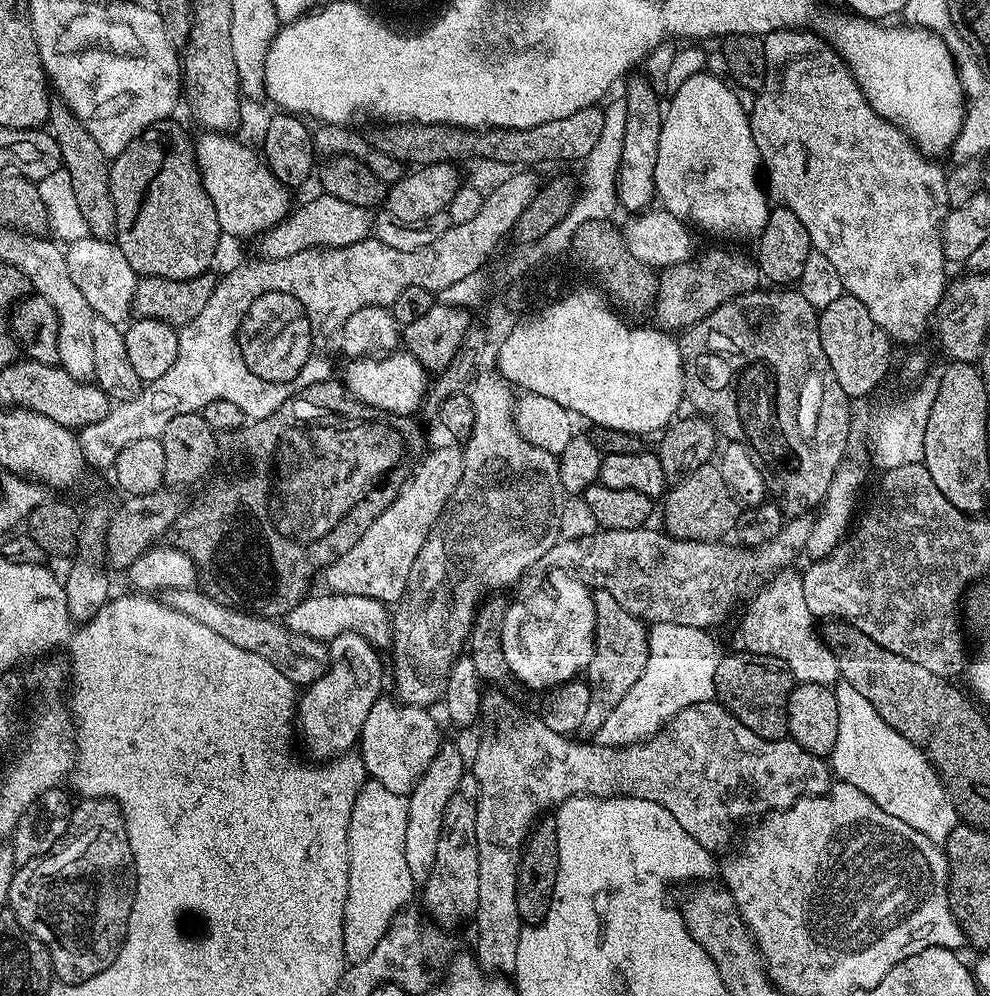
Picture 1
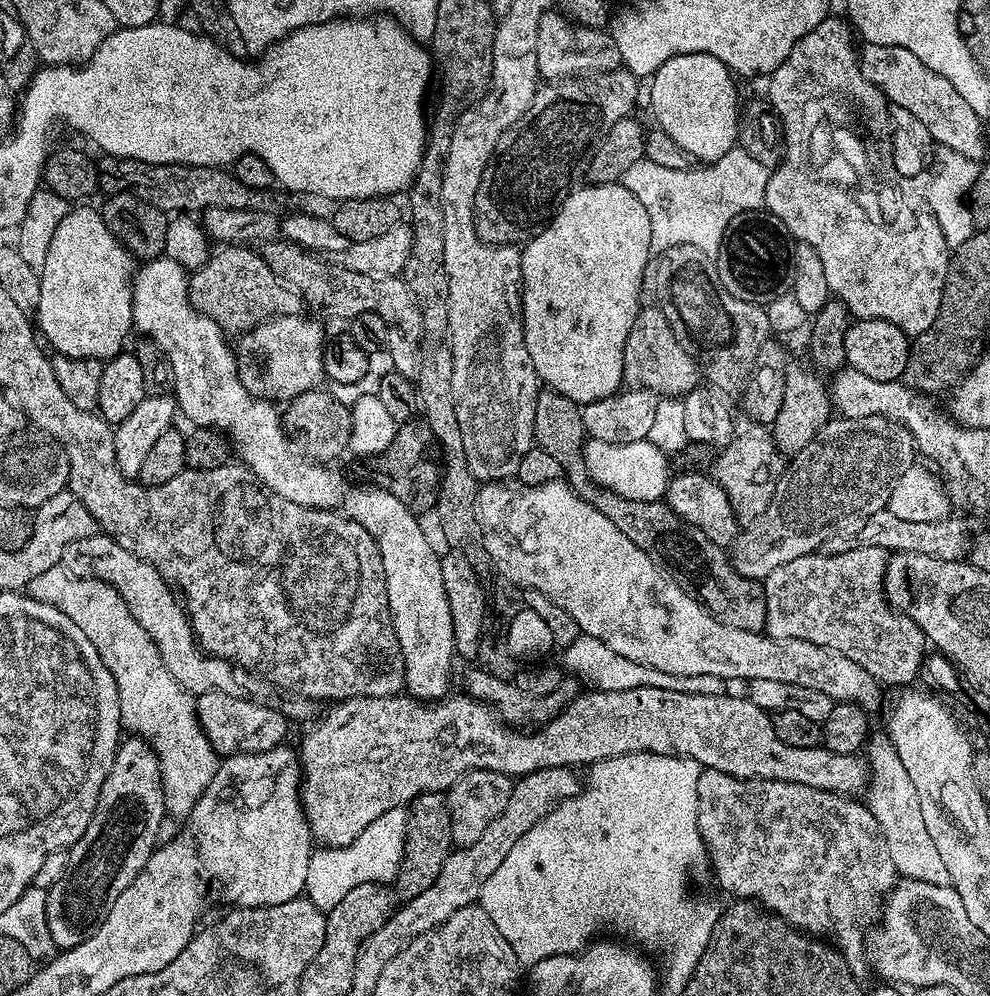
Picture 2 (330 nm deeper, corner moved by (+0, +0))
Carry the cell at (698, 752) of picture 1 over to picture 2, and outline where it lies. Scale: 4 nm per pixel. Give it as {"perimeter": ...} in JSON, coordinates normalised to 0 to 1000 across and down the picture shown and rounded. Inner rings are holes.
{"perimeter":[[[713,771],[708,774],[707,780],[705,781],[705,829],[707,830],[707,839],[711,842],[711,850],[715,855],[719,854],[719,867],[723,870],[723,884],[732,892],[735,896],[740,896],[740,901],[751,902],[754,904],[761,905],[776,913],[777,917],[781,920],[788,921],[789,924],[795,926],[795,928],[801,928],[803,932],[808,933],[810,936],[817,938],[832,938],[828,936],[844,936],[846,945],[846,951],[853,958],[853,964],[857,968],[857,972],[860,974],[861,979],[869,982],[872,981],[873,975],[878,975],[879,968],[875,963],[875,956],[873,960],[873,931],[879,929],[884,923],[885,925],[890,921],[891,918],[891,905],[896,901],[897,897],[905,891],[907,887],[907,877],[903,869],[903,861],[899,861],[899,852],[895,850],[895,841],[891,837],[888,825],[883,821],[880,811],[877,810],[876,806],[870,805],[869,807],[865,801],[858,801],[848,798],[847,795],[835,795],[834,793],[826,793],[822,789],[814,789],[813,787],[807,787],[806,785],[790,785],[789,783],[747,783],[743,779],[737,777],[729,777],[725,773],[720,771]]]}

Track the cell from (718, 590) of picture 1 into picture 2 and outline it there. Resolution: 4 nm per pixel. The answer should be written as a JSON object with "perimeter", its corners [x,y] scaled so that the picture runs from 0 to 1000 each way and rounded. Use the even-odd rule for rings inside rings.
{"perimeter":[[[894,512],[883,516],[879,521],[860,532],[842,536],[831,546],[830,554],[833,558],[841,558],[851,556],[855,552],[867,552],[875,548],[894,550],[899,556],[922,554],[923,556],[935,556],[939,560],[948,562],[968,562],[979,553],[980,538],[978,542],[977,528],[965,520],[947,524],[915,524],[915,520],[907,520],[902,514]]]}

